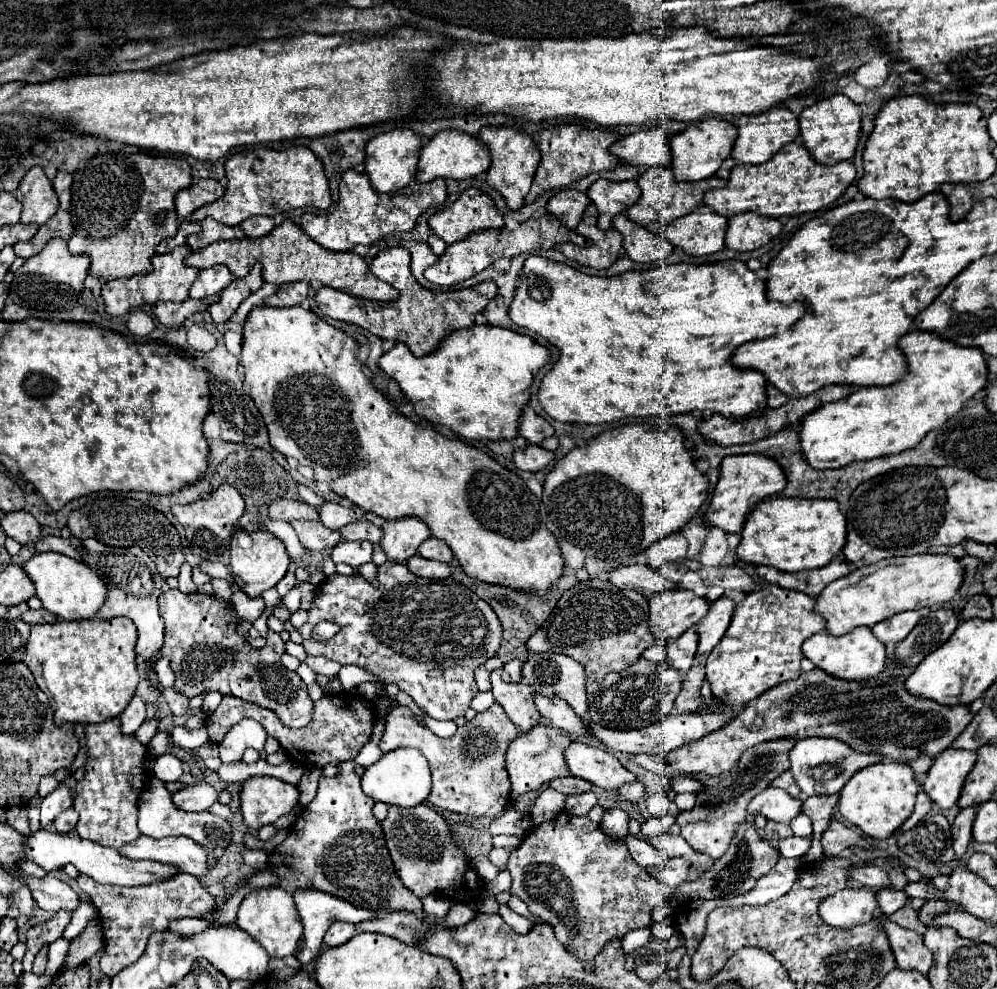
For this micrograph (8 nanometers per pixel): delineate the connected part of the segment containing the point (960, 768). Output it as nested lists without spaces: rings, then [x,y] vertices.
[[[945,749],[935,759],[923,779],[923,791],[939,805],[939,809],[957,805],[963,781],[975,765],[975,759],[975,751],[965,749]]]

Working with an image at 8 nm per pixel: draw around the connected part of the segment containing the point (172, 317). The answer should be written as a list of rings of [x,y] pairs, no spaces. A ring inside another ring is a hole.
[[[187,299],[181,303],[175,301],[157,301],[153,305],[155,317],[169,329],[177,329],[183,325],[187,317],[191,317],[197,311],[205,311],[209,307],[211,299]]]

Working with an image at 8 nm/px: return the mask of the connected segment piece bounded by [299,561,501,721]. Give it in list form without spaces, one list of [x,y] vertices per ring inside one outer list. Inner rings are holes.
[[[393,561],[383,563],[383,565],[379,567],[377,581],[379,581],[377,587],[373,587],[373,585],[371,585],[369,581],[365,581],[361,575],[349,575],[349,577],[345,577],[345,575],[339,575],[339,573],[337,573],[335,577],[327,579],[323,585],[319,585],[319,589],[317,589],[317,593],[315,593],[315,599],[313,599],[313,605],[311,605],[311,609],[309,609],[309,619],[307,619],[305,625],[299,627],[299,633],[303,635],[303,647],[305,647],[307,655],[323,655],[323,657],[333,659],[333,661],[337,661],[337,663],[341,663],[341,665],[349,665],[349,663],[351,663],[351,665],[357,665],[357,667],[365,669],[367,673],[379,677],[383,683],[395,683],[401,691],[405,691],[407,695],[411,695],[413,701],[415,701],[429,717],[433,717],[433,719],[439,719],[439,721],[453,721],[453,719],[457,719],[457,717],[463,717],[465,711],[471,707],[471,699],[473,699],[473,697],[477,695],[477,691],[479,691],[479,689],[477,689],[477,683],[475,683],[475,669],[477,669],[479,665],[483,665],[487,659],[491,659],[491,657],[497,653],[499,643],[501,643],[501,623],[499,623],[495,611],[493,611],[483,599],[479,599],[471,589],[467,589],[463,583],[459,583],[459,581],[449,581],[449,579],[443,579],[443,581],[425,581],[423,577],[417,577],[417,575],[409,573],[409,569],[407,569],[403,563],[393,563]],[[321,621],[333,621],[333,623],[337,623],[337,625],[341,627],[339,633],[337,633],[335,637],[327,639],[327,641],[317,641],[317,639],[313,639],[313,637],[311,637],[311,631],[313,631],[313,627],[315,627],[317,623],[321,623]]]

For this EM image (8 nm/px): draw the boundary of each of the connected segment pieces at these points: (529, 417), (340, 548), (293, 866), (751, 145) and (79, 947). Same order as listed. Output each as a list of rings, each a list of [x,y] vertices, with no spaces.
[[[529,405],[521,413],[519,421],[519,435],[523,435],[529,443],[539,445],[545,437],[555,435],[555,429],[551,423],[547,423],[543,417],[539,417]]]
[[[341,541],[337,543],[337,547],[331,549],[331,559],[335,563],[347,563],[353,569],[357,569],[363,563],[371,561],[371,553],[373,553],[373,545],[369,541],[355,541],[355,543]]]
[[[343,761],[337,763],[339,773],[335,777],[321,777],[319,789],[315,799],[305,807],[303,815],[293,823],[289,829],[287,839],[269,855],[269,871],[277,873],[281,877],[279,887],[287,891],[297,889],[317,889],[325,893],[335,893],[337,897],[345,897],[347,901],[353,901],[355,905],[365,905],[373,911],[413,911],[417,917],[423,917],[421,899],[409,893],[405,889],[395,873],[393,861],[389,857],[389,851],[385,847],[381,823],[373,817],[373,805],[375,801],[367,797],[361,791],[359,775],[355,773],[355,761]]]
[[[775,105],[763,113],[757,113],[757,115],[741,115],[737,121],[737,129],[739,129],[739,135],[733,145],[731,157],[737,163],[761,165],[761,163],[767,163],[783,145],[797,139],[799,121],[797,121],[797,115],[793,115],[785,105]]]
[[[90,921],[81,935],[73,939],[65,959],[65,967],[77,967],[81,961],[91,959],[99,949],[103,949],[101,924],[98,921]]]

